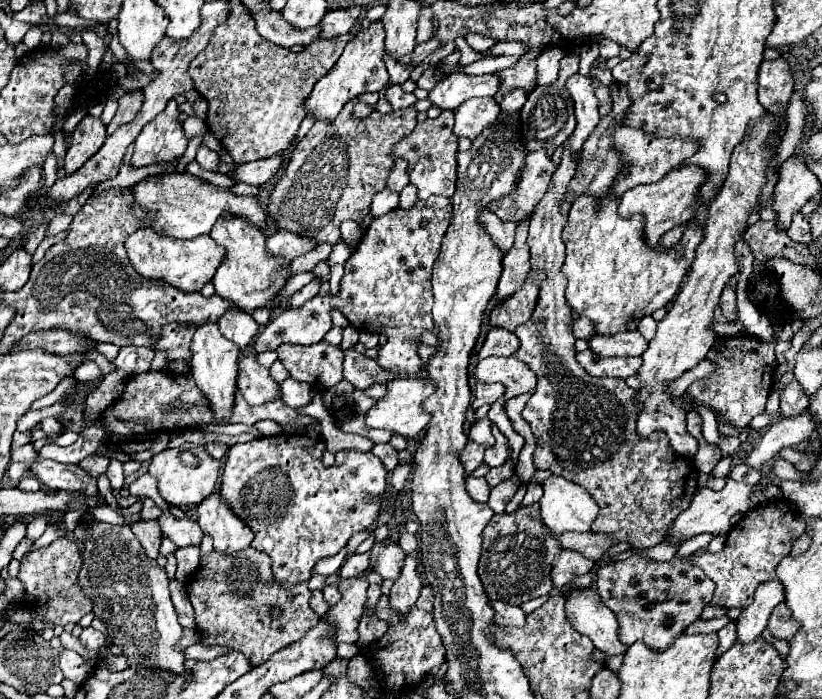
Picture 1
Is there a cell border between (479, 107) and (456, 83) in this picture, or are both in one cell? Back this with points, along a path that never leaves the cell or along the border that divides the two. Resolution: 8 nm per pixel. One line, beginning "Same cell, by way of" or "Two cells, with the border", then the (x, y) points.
Two cells, with the border (453, 111), (455, 110), (455, 107), (461, 106), (464, 102), (466, 102), (466, 100), (470, 100), (470, 98), (495, 97)

